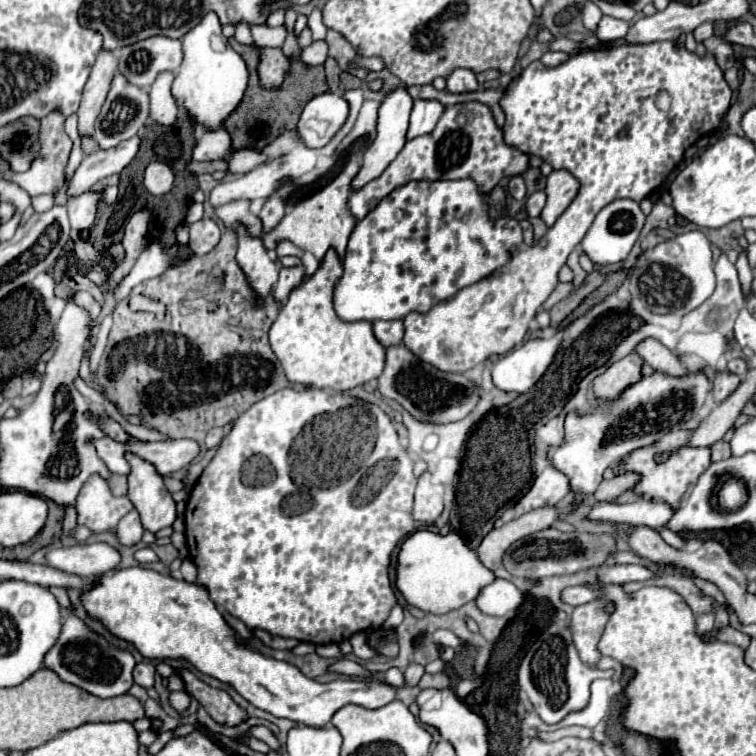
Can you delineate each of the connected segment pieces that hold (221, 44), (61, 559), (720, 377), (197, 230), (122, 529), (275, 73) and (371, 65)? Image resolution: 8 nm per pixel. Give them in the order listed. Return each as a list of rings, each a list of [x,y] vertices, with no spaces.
[[[205,14],[203,22],[199,22],[199,26],[191,28],[183,36],[183,52],[185,58],[173,82],[173,96],[183,102],[195,122],[211,130],[223,128],[221,122],[239,106],[243,98],[249,74],[243,58],[229,46],[227,38],[223,36],[217,14]]]
[[[75,544],[45,554],[45,564],[79,576],[101,576],[119,564],[121,556],[109,544]]]
[[[731,372],[717,374],[713,380],[713,400],[717,404],[721,404],[727,396],[731,396],[735,392],[735,388],[739,384],[741,384],[741,378],[737,374],[731,374]]]
[[[203,218],[191,224],[189,248],[199,256],[207,254],[217,246],[217,238],[219,238],[219,226],[211,218]]]
[[[131,510],[129,514],[125,514],[119,524],[117,524],[117,538],[121,544],[125,546],[135,546],[141,542],[141,536],[143,536],[143,526],[141,526],[141,520],[139,520],[139,512],[137,510]]]
[[[255,46],[259,50],[259,64],[257,64],[257,74],[259,74],[259,86],[261,88],[279,88],[285,80],[285,74],[289,72],[289,58],[281,52],[281,48],[261,48]]]
[[[359,56],[355,62],[351,62],[349,64],[349,68],[365,68],[365,70],[383,70],[385,68],[385,64],[383,64],[383,60],[381,58],[363,58],[363,56]]]

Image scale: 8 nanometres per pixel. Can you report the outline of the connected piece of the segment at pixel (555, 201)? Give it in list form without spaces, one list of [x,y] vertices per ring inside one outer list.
[[[553,170],[545,180],[547,204],[541,212],[543,222],[547,226],[553,226],[553,222],[565,212],[565,208],[571,204],[577,192],[579,192],[579,182],[567,170]]]

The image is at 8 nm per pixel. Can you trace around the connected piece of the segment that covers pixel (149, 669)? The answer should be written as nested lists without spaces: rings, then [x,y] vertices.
[[[139,662],[133,670],[133,678],[139,686],[143,688],[151,688],[153,686],[153,678],[155,678],[155,664],[151,662]]]

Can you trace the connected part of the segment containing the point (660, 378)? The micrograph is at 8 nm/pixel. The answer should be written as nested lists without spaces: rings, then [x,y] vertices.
[[[661,372],[643,376],[637,384],[629,386],[619,400],[599,402],[597,410],[581,416],[571,412],[565,420],[565,444],[561,444],[551,462],[557,470],[569,476],[571,488],[577,494],[573,508],[577,508],[585,496],[593,494],[603,480],[605,468],[617,458],[643,446],[651,446],[661,436],[677,430],[681,424],[693,418],[711,392],[711,384],[703,374],[689,374],[683,378],[671,378]]]

